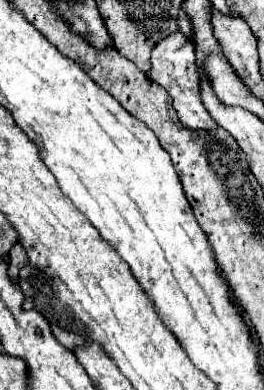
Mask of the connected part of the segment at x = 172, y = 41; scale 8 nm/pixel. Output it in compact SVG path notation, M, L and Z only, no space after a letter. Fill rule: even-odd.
M179 31L171 33L169 37L161 39L153 51L151 51L151 69L147 73L149 81L155 81L161 85L173 99L173 107L177 111L179 121L187 129L203 129L203 131L213 131L217 123L209 117L209 111L205 109L201 95L199 95L199 83L201 83L201 73L195 63L195 45Z

